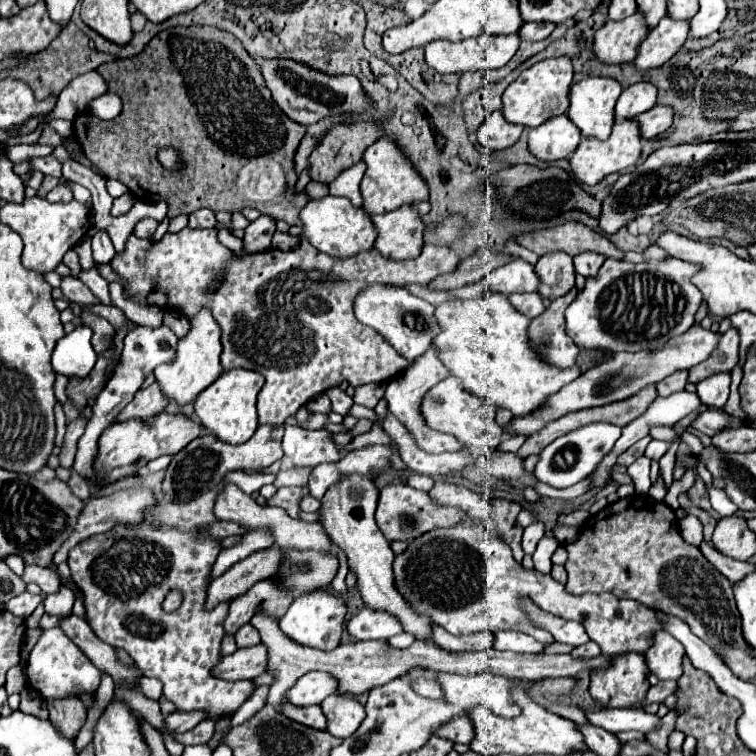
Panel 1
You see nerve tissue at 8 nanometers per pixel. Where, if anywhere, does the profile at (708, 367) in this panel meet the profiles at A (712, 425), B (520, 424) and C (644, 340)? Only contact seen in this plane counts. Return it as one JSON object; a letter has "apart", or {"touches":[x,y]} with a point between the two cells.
{"A":"apart","B":{"touches":[708,356]},"C":"apart"}

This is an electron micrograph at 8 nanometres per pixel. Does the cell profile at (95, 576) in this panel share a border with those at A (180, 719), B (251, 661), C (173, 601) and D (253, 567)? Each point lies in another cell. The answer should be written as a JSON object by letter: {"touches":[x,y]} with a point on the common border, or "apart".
{"A":{"touches":[195,709]},"B":{"touches":[225,679]},"C":{"touches":[164,598]},"D":{"touches":[206,598]}}

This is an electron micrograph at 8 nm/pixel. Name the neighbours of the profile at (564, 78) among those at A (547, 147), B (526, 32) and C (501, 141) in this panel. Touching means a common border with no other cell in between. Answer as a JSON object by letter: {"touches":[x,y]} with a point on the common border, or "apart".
{"A":{"touches":[548,120]},"B":"apart","C":{"touches":[509,121]}}

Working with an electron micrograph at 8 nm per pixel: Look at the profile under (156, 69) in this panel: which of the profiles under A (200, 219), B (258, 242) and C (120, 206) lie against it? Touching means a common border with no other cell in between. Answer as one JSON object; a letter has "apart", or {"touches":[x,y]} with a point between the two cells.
{"A":{"touches":[201,209]},"B":{"touches":[268,215]},"C":{"touches":[132,196]}}

